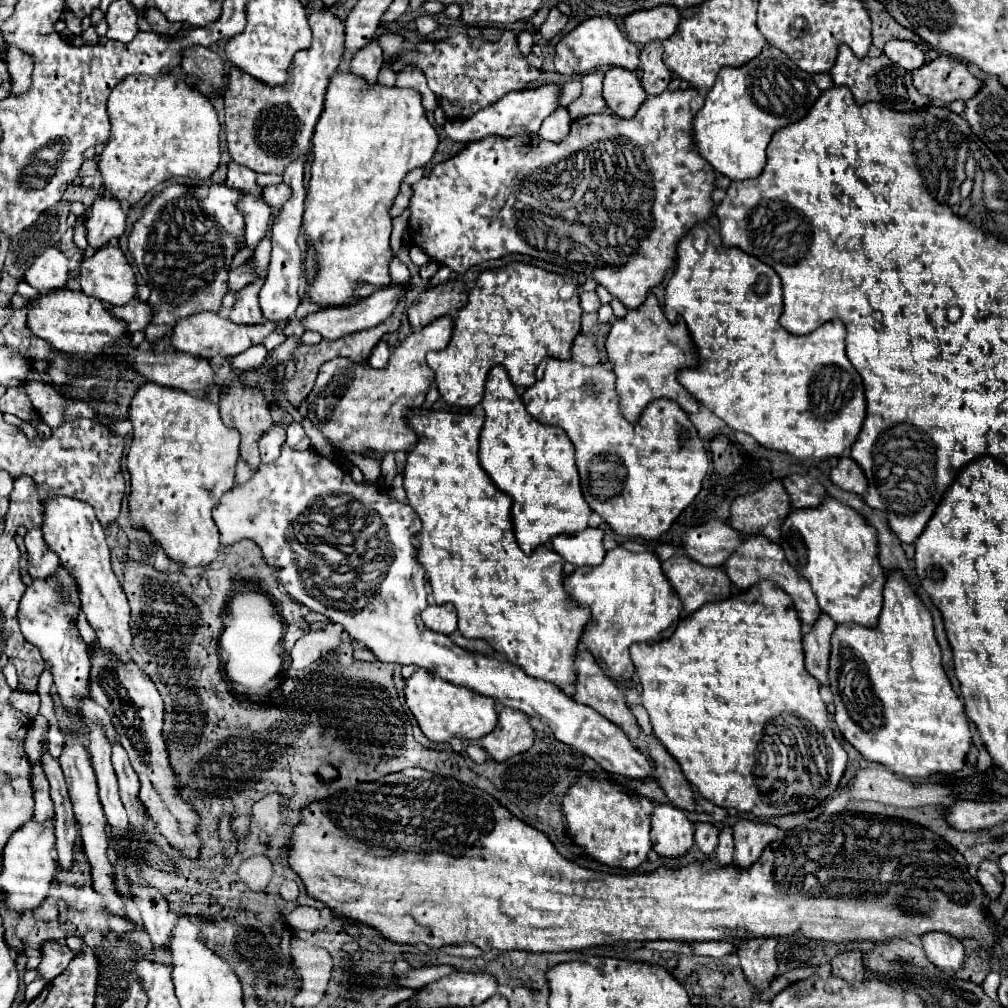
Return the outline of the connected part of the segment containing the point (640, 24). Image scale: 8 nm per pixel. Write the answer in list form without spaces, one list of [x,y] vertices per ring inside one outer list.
[[[666,4],[624,16],[626,34],[634,44],[664,40],[676,32],[676,26],[678,26],[678,10]]]

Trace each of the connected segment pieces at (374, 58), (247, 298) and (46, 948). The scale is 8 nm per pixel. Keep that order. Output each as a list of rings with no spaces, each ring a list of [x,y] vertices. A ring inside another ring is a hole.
[[[372,40],[370,44],[366,44],[366,48],[362,48],[362,52],[356,52],[352,56],[350,62],[350,72],[362,76],[364,80],[368,80],[370,84],[376,82],[376,76],[382,68],[382,48],[376,40]]]
[[[258,276],[252,284],[244,286],[238,294],[236,294],[236,302],[232,306],[230,312],[230,320],[236,324],[258,324],[262,322],[262,310],[258,304],[258,292],[264,284],[264,278]]]
[[[44,942],[42,944],[42,960],[38,966],[38,974],[46,980],[52,982],[74,958],[74,952],[58,942]]]

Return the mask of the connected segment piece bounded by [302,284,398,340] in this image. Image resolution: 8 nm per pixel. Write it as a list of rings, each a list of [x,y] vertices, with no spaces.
[[[392,284],[390,288],[384,288],[384,290],[378,290],[370,296],[366,296],[366,298],[354,300],[350,306],[318,310],[318,312],[306,316],[306,320],[302,320],[302,322],[304,322],[306,330],[318,332],[324,340],[338,340],[340,336],[346,336],[346,334],[352,334],[358,330],[366,330],[366,328],[372,328],[372,326],[384,322],[392,314],[392,310],[396,308],[396,302],[398,302],[398,288],[394,288],[394,284]]]

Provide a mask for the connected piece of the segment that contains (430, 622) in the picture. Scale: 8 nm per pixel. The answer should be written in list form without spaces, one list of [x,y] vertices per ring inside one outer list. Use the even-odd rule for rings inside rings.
[[[452,604],[428,606],[426,610],[422,610],[422,620],[430,630],[440,634],[452,634],[458,628],[458,618]]]

